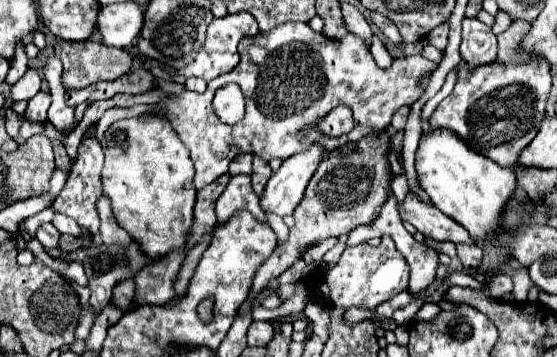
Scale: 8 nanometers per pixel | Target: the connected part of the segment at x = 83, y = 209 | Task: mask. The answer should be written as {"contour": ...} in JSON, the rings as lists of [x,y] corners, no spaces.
{"contour":[[[84,140],[78,148],[78,156],[74,162],[74,168],[62,188],[62,192],[56,196],[56,202],[52,204],[52,208],[60,214],[72,216],[82,230],[96,234],[98,232],[98,212],[96,212],[96,200],[102,194],[102,166],[104,166],[104,152],[102,146],[98,142],[92,140]]]}

